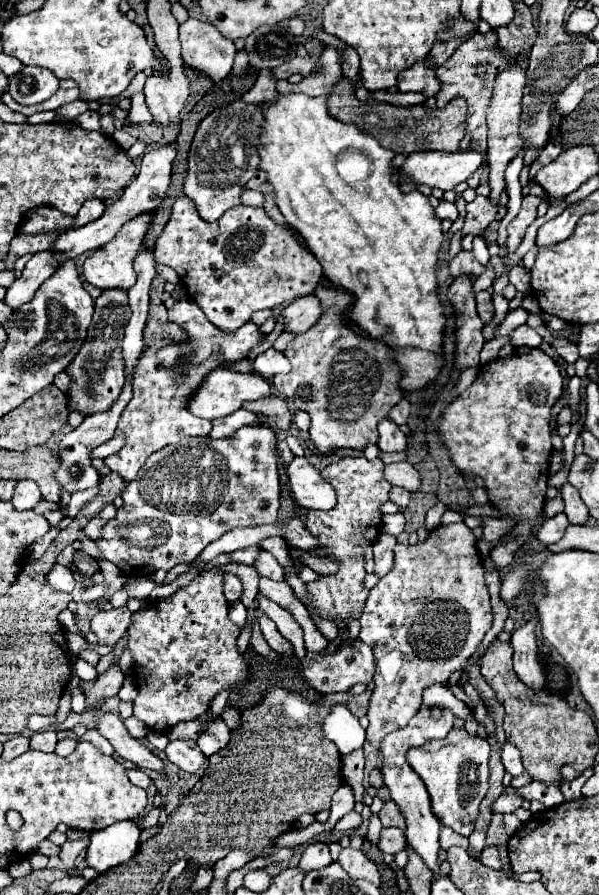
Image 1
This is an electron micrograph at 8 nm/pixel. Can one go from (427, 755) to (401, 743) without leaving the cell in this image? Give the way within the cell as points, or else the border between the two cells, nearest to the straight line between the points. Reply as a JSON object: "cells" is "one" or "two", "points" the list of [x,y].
{"cells":"two","points":[[441,827],[440,821],[432,812],[429,794],[424,781],[410,766],[407,753],[412,748],[421,748],[431,741],[443,740],[454,729]]}

